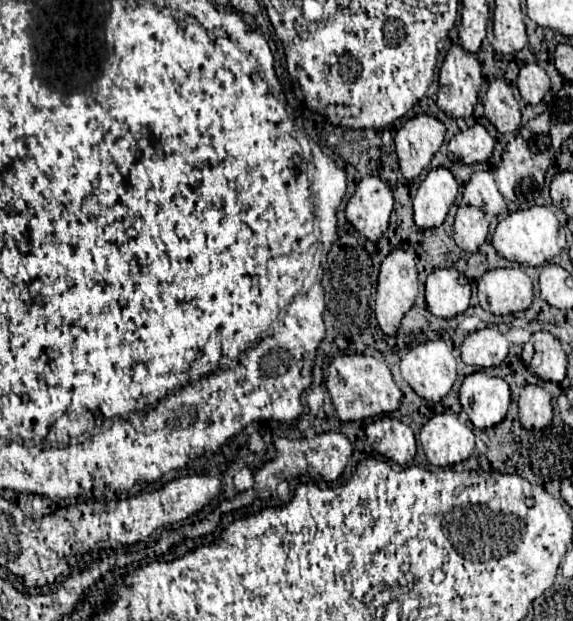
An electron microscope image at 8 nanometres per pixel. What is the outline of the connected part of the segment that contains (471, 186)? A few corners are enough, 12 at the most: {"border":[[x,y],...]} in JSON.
{"border":[[474,172],[464,188],[464,204],[498,216],[506,200],[492,172]]}

